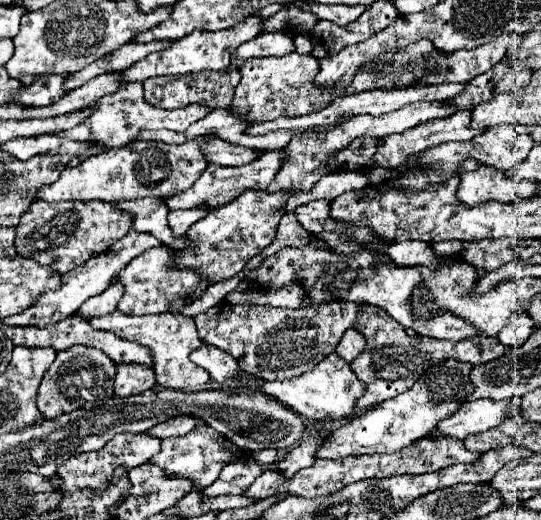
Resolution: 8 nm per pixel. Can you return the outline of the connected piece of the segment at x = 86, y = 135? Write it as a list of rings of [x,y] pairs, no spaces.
[[[127,83],[127,85],[121,85],[117,93],[111,93],[109,97],[101,97],[101,101],[93,103],[93,113],[81,125],[69,129],[67,133],[59,133],[59,135],[63,137],[69,135],[71,141],[101,141],[107,147],[125,147],[139,135],[139,131],[149,131],[149,129],[185,131],[191,123],[199,121],[207,113],[209,109],[203,105],[187,105],[185,109],[177,109],[177,111],[153,107],[143,99],[141,83]]]

